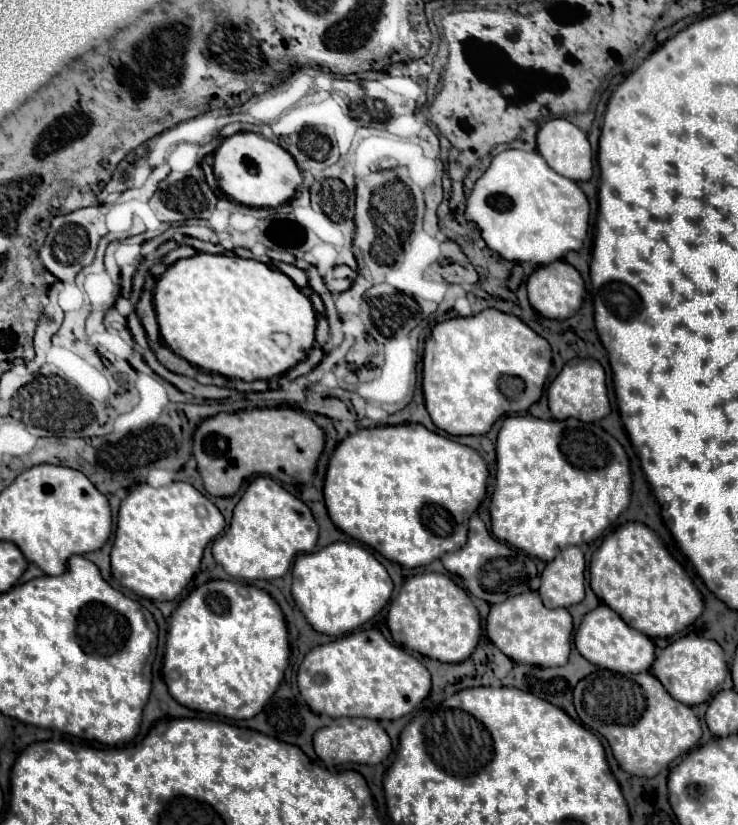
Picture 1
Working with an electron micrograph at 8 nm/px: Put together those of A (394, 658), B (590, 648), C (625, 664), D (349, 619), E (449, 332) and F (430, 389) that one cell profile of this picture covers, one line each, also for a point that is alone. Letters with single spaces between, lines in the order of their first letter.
A
B C
D
E F

